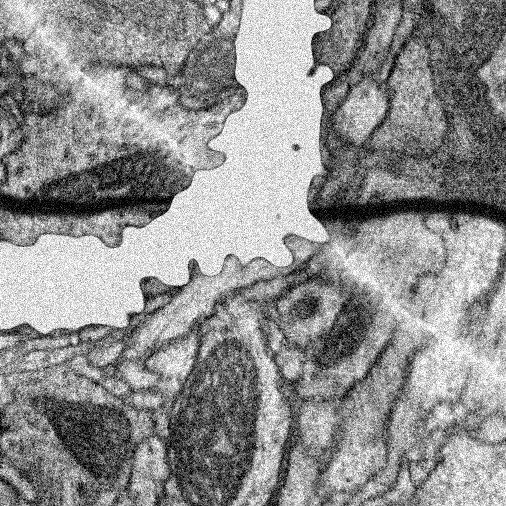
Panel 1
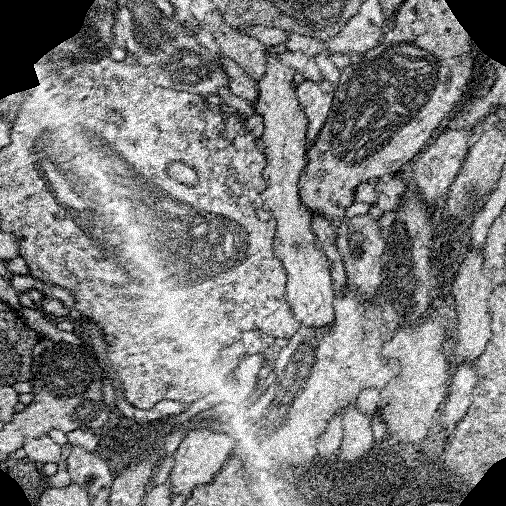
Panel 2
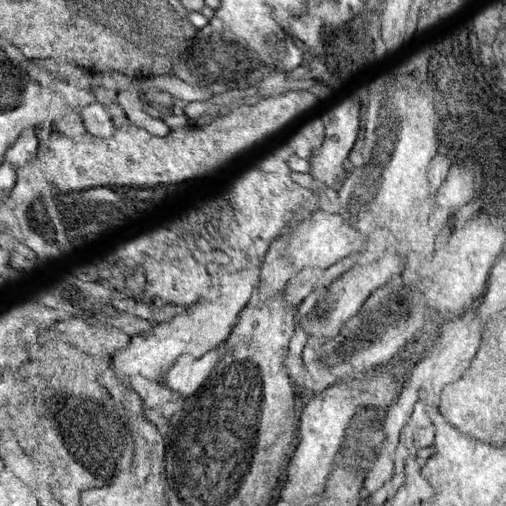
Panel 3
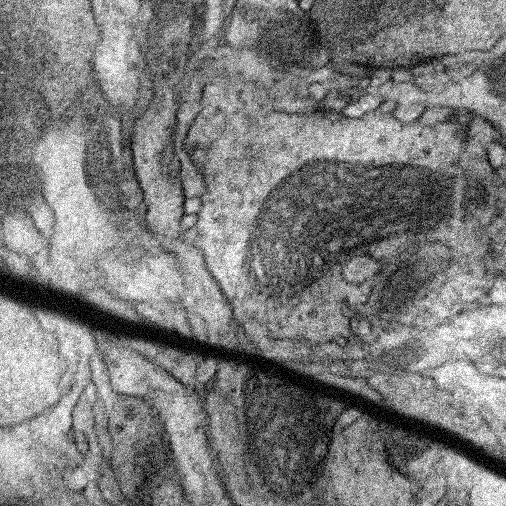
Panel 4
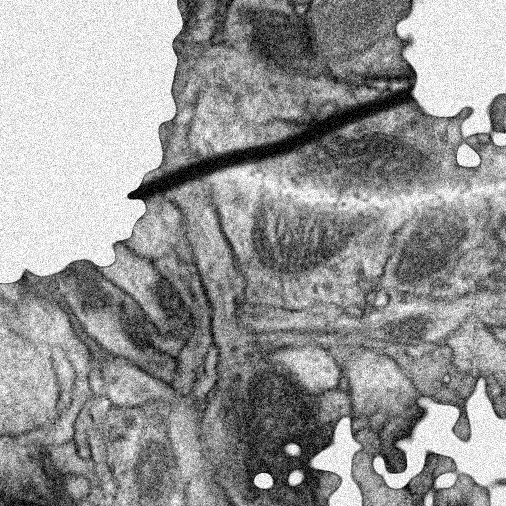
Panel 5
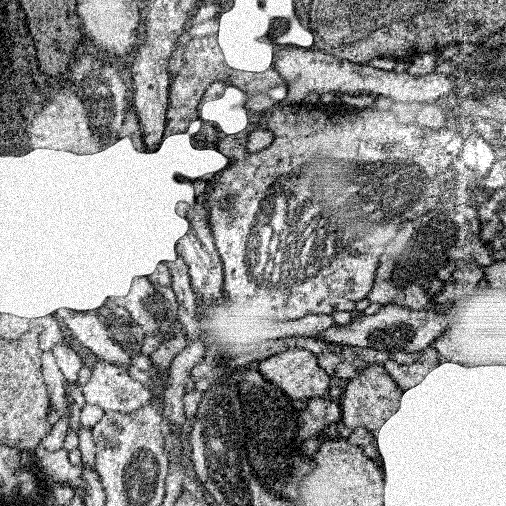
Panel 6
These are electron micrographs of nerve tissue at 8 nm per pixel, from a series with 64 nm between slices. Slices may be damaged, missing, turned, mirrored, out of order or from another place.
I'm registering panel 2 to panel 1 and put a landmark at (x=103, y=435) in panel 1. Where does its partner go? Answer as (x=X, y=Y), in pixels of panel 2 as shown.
(x=316, y=0)

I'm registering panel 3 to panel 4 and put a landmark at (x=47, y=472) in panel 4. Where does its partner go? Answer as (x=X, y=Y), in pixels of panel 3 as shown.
(x=456, y=488)

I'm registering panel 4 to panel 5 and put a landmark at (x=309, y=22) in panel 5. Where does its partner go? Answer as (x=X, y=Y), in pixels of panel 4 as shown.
(x=313, y=15)

